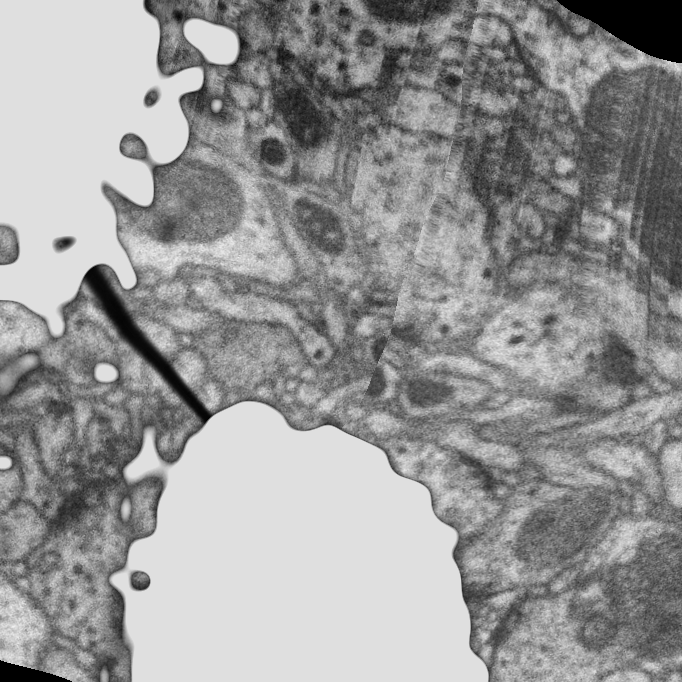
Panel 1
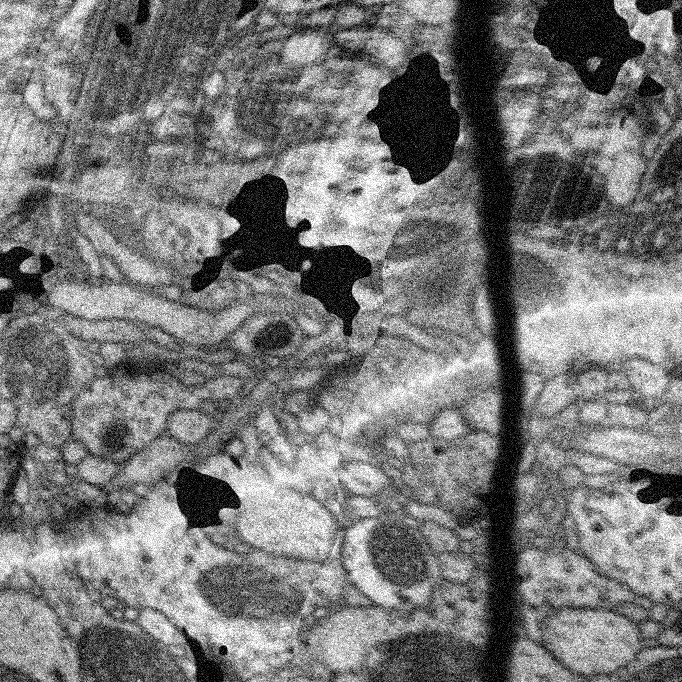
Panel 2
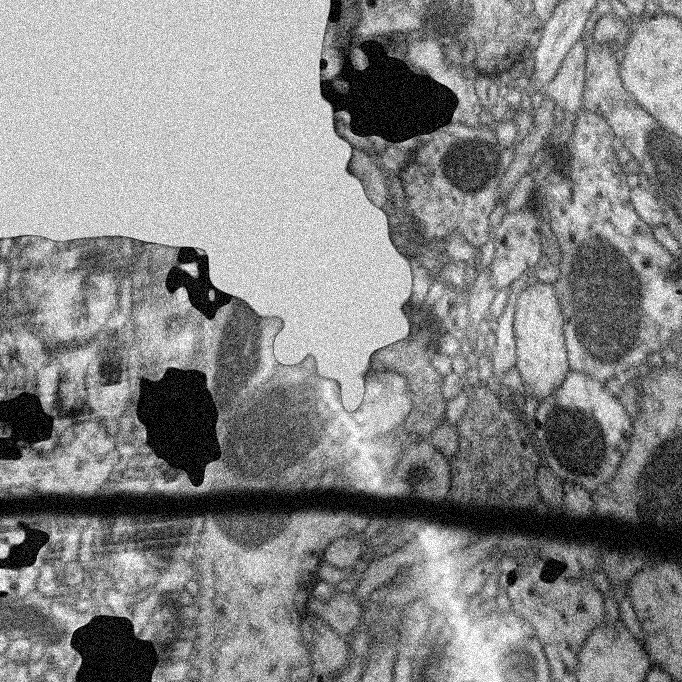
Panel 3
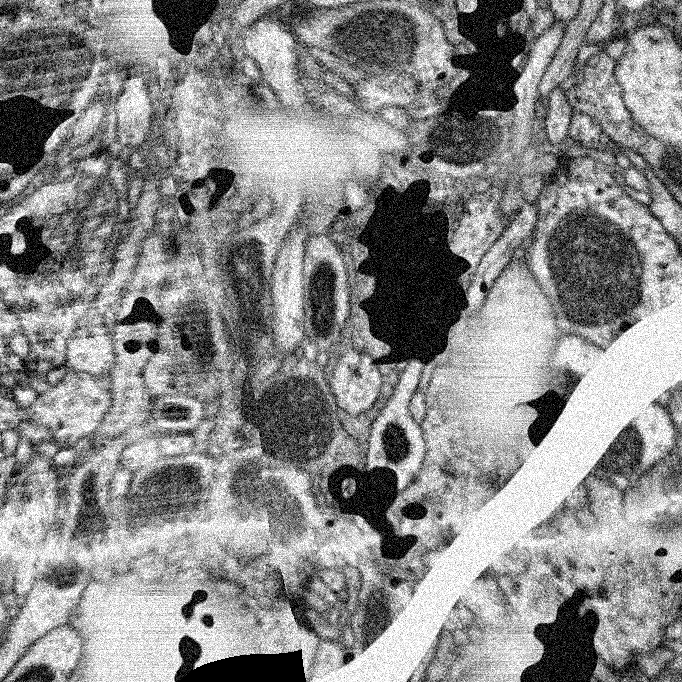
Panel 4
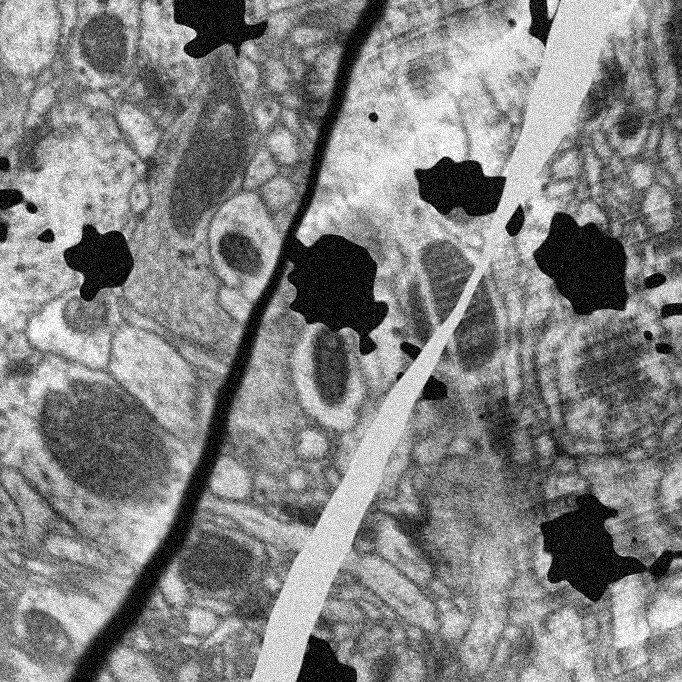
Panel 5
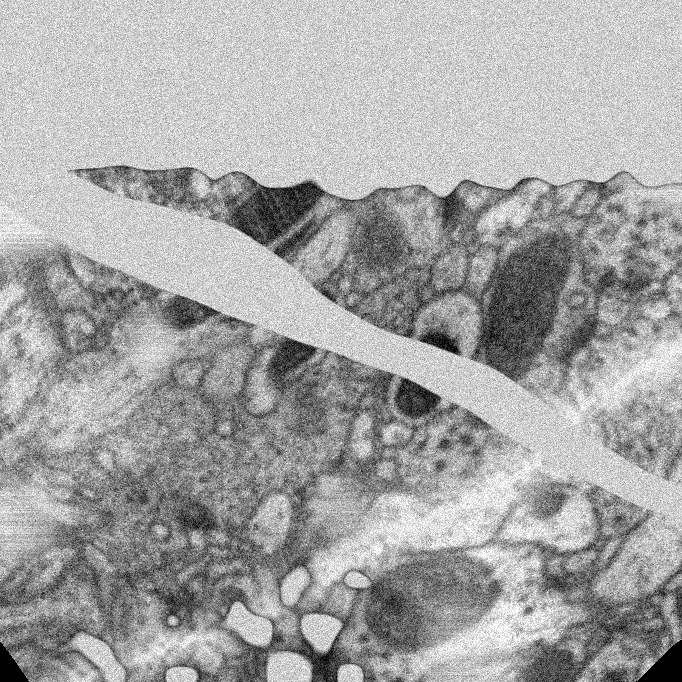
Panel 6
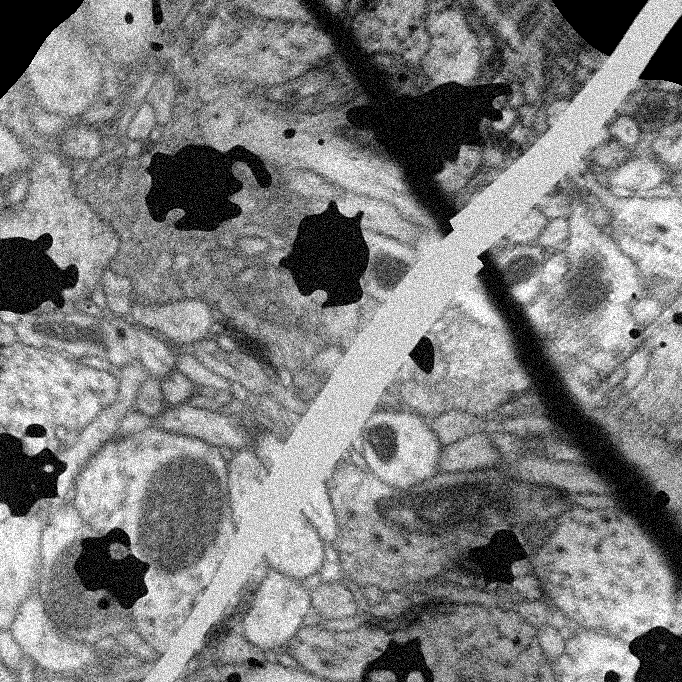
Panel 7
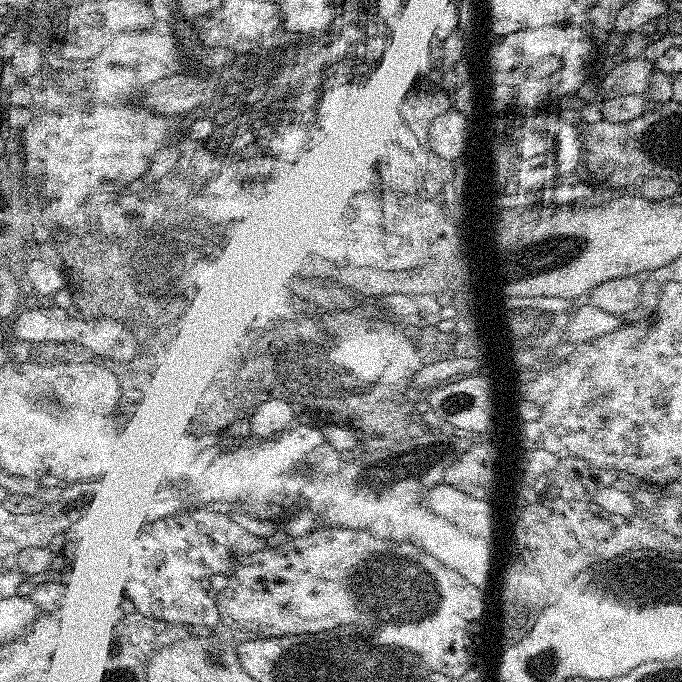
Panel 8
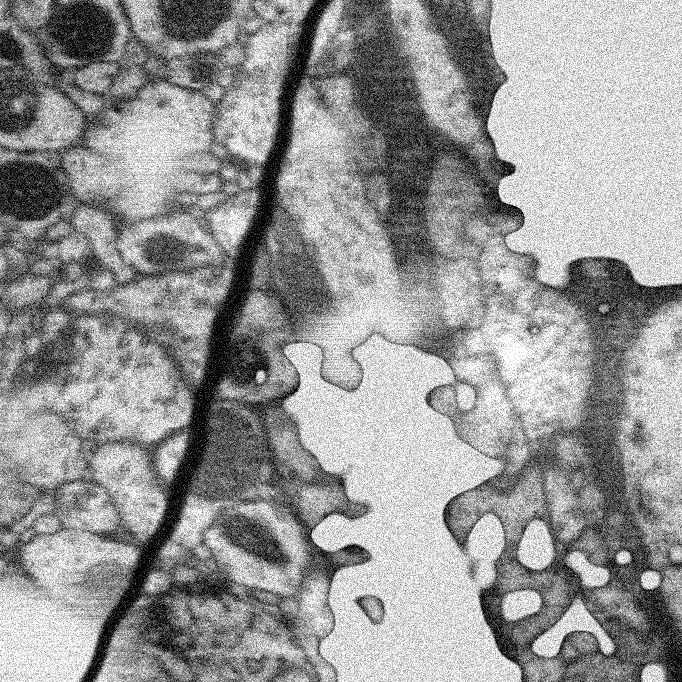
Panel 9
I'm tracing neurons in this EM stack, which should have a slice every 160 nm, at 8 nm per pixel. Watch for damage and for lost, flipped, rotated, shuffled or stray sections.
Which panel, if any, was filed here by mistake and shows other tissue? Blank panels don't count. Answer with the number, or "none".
9

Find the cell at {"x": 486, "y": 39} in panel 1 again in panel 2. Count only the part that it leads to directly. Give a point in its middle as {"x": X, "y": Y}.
{"x": 432, "y": 5}

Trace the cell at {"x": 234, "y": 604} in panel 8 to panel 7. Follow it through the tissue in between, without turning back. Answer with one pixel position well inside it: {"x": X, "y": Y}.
{"x": 172, "y": 496}

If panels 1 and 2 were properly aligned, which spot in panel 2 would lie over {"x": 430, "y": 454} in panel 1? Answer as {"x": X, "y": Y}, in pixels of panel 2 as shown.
{"x": 176, "y": 372}

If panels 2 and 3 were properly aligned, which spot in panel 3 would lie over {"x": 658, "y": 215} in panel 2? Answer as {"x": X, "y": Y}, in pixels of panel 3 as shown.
{"x": 164, "y": 617}

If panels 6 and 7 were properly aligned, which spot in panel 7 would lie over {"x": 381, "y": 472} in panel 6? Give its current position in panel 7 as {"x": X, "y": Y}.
{"x": 294, "y": 410}

